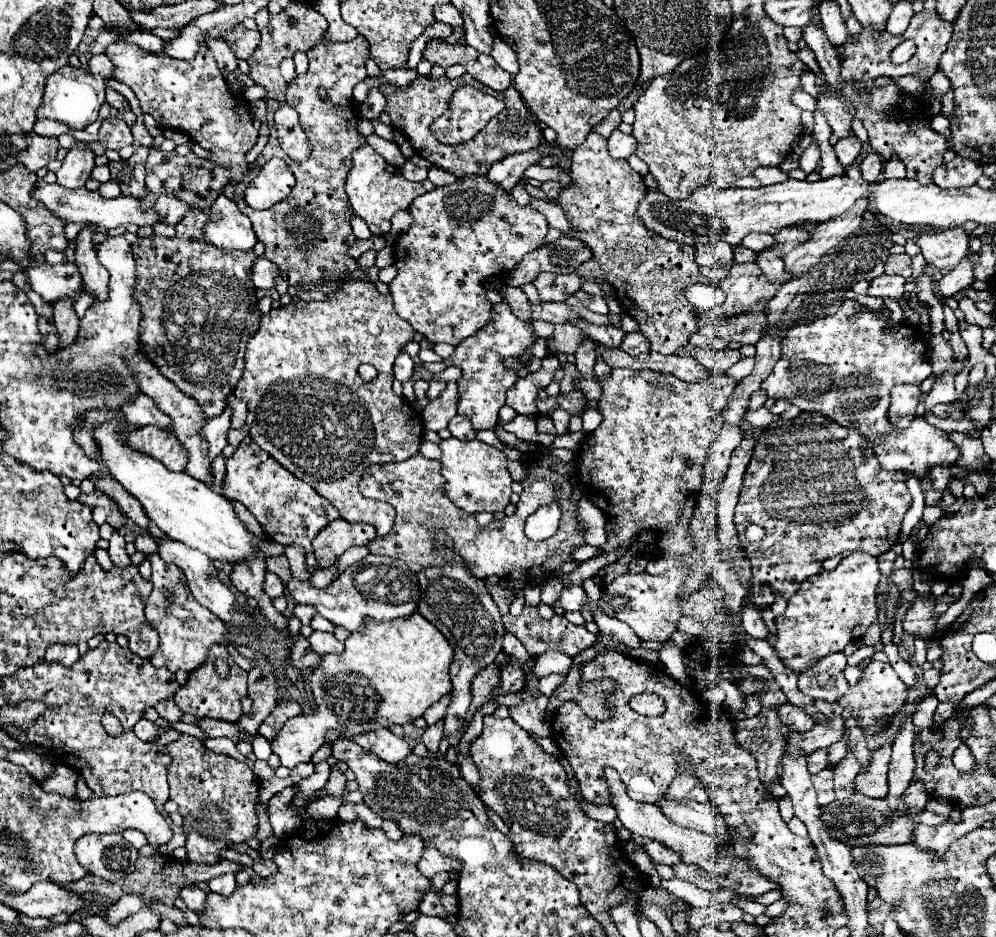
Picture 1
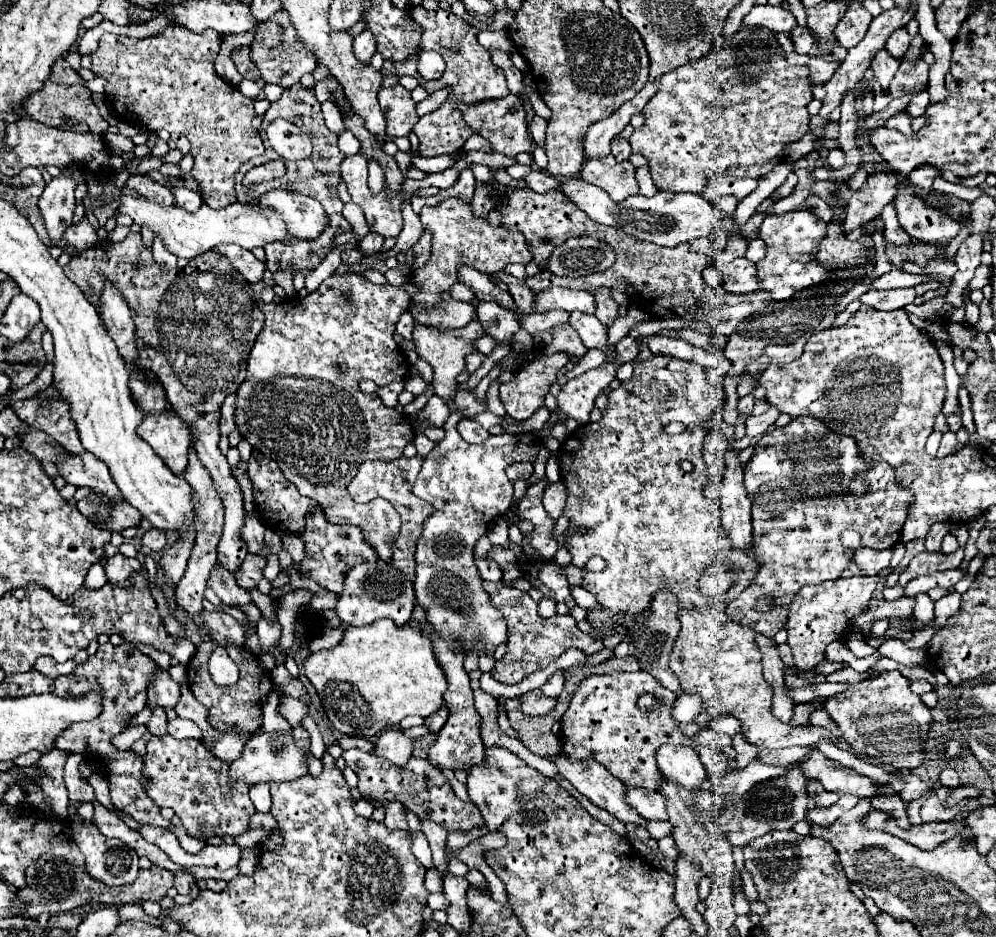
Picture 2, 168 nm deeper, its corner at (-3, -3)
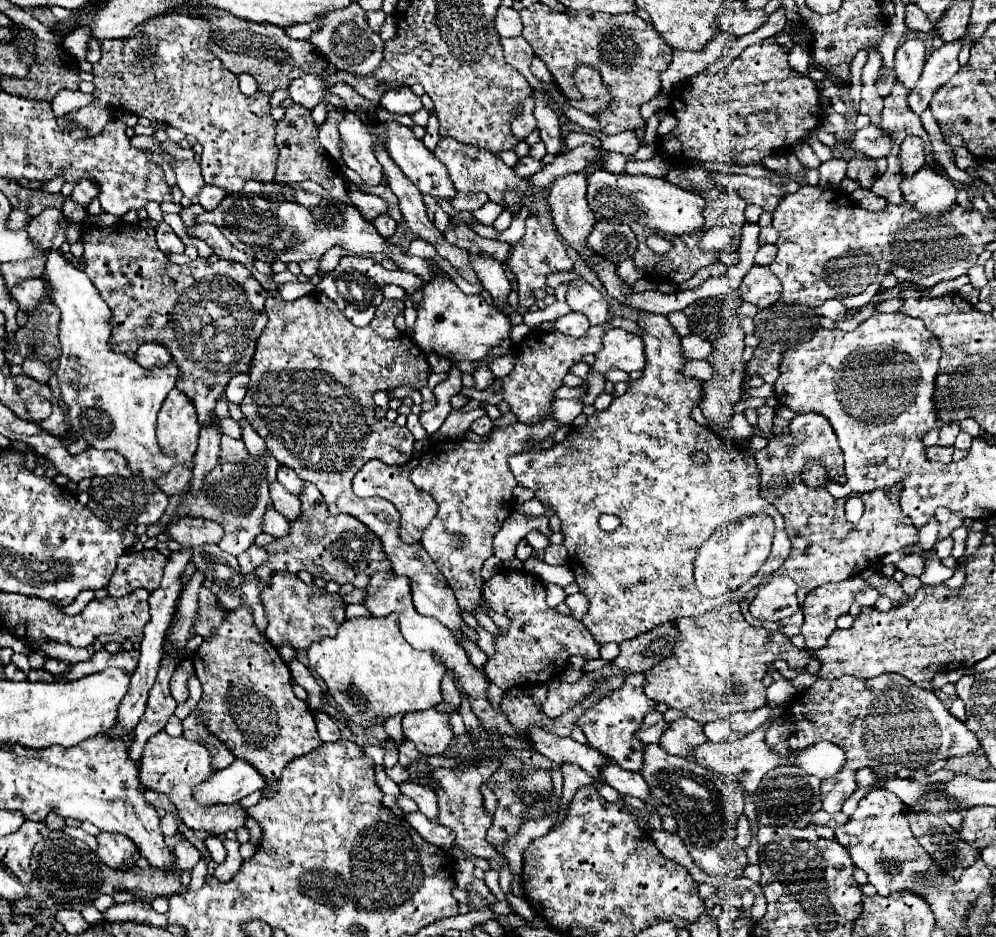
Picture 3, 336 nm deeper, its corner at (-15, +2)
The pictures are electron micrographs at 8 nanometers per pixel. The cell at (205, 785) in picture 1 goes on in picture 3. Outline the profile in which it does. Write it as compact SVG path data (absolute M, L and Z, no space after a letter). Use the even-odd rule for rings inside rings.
M166 730L154 734L144 748L142 760L140 760L140 780L148 790L154 790L160 796L166 796L178 810L178 816L184 820L184 824L192 830L206 830L214 834L226 834L228 830L238 830L244 826L248 812L242 808L242 804L212 804L212 806L200 806L194 798L192 788L200 782L206 782L212 778L216 770L212 768L212 754L206 746L198 742L190 742L184 736L174 738L166 734Z

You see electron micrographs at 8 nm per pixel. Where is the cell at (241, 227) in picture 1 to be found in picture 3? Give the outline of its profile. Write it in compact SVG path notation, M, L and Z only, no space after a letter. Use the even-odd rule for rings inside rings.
M248 182L238 194L228 194L216 210L202 212L196 218L196 224L210 222L218 226L218 230L240 250L252 254L258 260L274 262L280 260L300 262L320 258L326 250L340 244L350 254L368 256L368 254L386 254L392 258L402 270L414 272L426 282L434 276L434 270L424 258L410 258L402 248L392 246L380 238L376 228L366 222L356 206L348 206L344 202L336 202L320 184L316 182L300 182L300 184L274 184L274 182ZM318 200L318 204L310 204Z

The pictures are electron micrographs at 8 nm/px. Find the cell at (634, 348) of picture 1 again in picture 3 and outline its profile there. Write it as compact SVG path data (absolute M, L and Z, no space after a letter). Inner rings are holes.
M614 328L604 334L604 348L596 354L590 372L606 376L610 370L642 370L644 368L644 342L638 334Z

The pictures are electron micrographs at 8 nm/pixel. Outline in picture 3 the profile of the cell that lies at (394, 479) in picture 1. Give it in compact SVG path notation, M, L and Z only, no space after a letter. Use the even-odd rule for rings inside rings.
M378 460L366 462L366 466L360 472L356 472L356 476L354 476L354 494L360 496L360 498L380 496L380 498L390 500L400 512L400 518L402 518L400 538L406 544L418 544L420 542L426 526L432 522L432 518L438 510L434 498L428 492L422 492L412 484L410 470L402 470L402 466L388 466L388 464L378 462Z

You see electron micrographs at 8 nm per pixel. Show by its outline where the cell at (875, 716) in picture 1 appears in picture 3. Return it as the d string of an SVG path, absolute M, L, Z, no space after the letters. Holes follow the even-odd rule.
M882 674L882 676L870 678L866 684L862 684L858 678L852 678L852 676L844 676L836 680L818 680L804 694L798 694L792 700L792 706L786 714L796 726L794 736L790 736L788 740L792 748L808 746L818 740L828 740L828 742L840 744L840 748L846 752L846 768L840 770L836 778L826 778L821 781L821 809L828 814L841 811L846 798L856 790L854 772L860 766L870 766L872 770L878 770L878 774L896 774L900 768L918 770L918 768L926 768L928 764L936 760L964 756L980 750L980 742L976 734L966 730L964 722L954 718L932 690L916 686L902 674Z

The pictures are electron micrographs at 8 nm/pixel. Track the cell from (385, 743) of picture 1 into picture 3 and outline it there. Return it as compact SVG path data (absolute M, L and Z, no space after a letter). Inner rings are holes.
M434 708L404 714L402 728L404 738L414 742L416 750L424 756L442 754L454 736L448 724L448 714L440 714Z

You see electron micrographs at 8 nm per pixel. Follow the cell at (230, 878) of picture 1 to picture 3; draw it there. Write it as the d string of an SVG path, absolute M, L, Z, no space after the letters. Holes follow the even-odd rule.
M224 840L224 848L228 850L228 856L226 856L226 860L224 860L220 866L216 866L216 870L214 870L214 876L216 876L218 880L230 880L230 878L240 870L240 866L242 866L242 858L240 858L240 852L238 852L240 842L238 842L238 840Z

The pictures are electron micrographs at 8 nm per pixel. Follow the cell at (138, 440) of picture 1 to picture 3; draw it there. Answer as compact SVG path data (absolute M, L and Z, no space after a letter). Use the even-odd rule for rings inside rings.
M172 390L160 412L158 412L158 424L156 424L156 436L158 436L158 444L164 450L164 454L172 456L176 460L176 466L172 470L172 474L168 474L168 478L160 478L160 482L156 482L168 496L180 494L182 488L186 488L188 478L192 478L190 468L192 468L192 458L198 450L198 434L200 434L200 426L198 426L198 418L196 418L196 410L192 406L192 402L188 402L188 398L184 398L184 394L180 394L180 390Z

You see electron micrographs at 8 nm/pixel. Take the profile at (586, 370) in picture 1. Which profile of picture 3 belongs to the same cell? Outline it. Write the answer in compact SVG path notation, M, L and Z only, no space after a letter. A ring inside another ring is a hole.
M570 312L564 318L558 318L554 324L556 324L558 332L574 336L574 338L584 338L590 328L588 318L584 318L584 314L576 314L576 312Z

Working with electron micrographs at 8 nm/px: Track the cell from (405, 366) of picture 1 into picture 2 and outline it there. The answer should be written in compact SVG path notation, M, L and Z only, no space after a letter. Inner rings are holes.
M394 381L392 385L386 385L386 387L378 387L378 395L382 399L382 403L386 403L386 407L396 407L396 401L398 401L398 395L400 391L404 389L404 383L400 381Z

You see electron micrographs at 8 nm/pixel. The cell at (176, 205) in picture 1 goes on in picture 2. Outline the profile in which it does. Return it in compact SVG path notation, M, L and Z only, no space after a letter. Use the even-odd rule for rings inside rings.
M176 187L174 189L174 199L176 199L176 205L186 209L186 211L198 211L200 205L202 205L202 197L198 191L192 191L192 189L184 189L184 187Z

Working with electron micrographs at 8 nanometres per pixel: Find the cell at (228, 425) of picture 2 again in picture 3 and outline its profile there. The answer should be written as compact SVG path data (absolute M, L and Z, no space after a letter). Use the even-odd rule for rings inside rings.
M238 374L238 378L232 378L232 382L228 382L226 386L226 398L230 404L240 404L244 394L248 388L248 376L246 374Z

